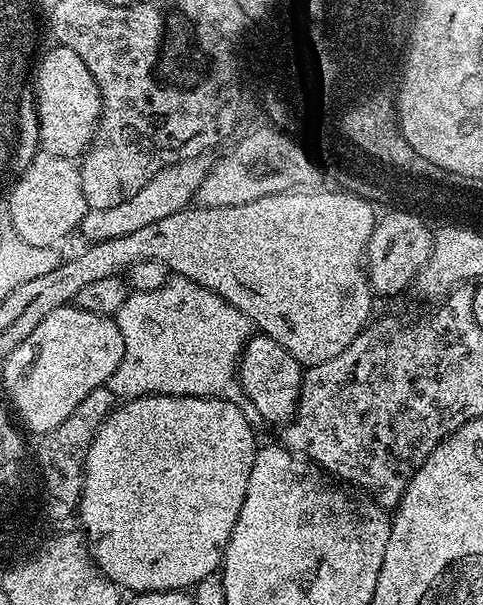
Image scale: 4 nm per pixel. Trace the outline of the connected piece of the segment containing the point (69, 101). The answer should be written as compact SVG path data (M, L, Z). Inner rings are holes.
M55 44L46 54L41 54L36 65L34 78L34 96L38 102L38 144L41 152L60 155L71 159L81 158L94 137L94 129L98 126L98 116L102 114L102 96L96 87L96 79L92 79L92 71L84 67L84 59L76 55L68 47Z

